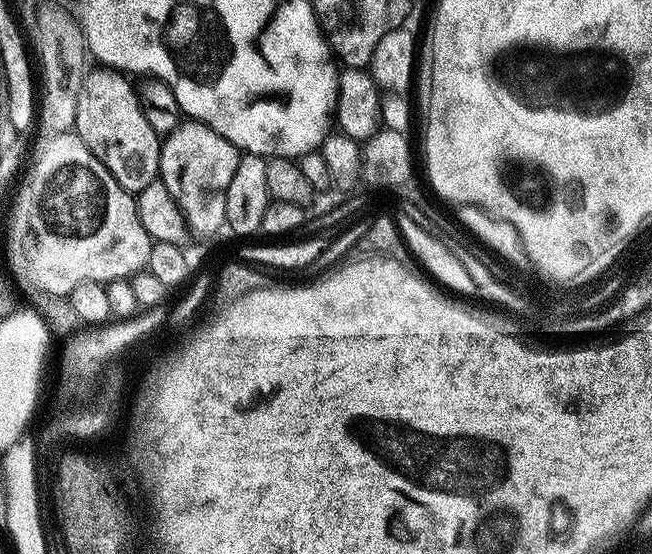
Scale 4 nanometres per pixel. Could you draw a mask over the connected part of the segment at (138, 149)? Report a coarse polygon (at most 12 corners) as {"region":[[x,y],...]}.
{"region":[[96,66],[75,135],[138,194],[160,174],[161,133],[125,73]]}

